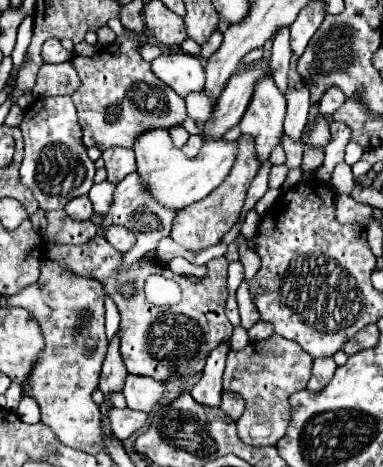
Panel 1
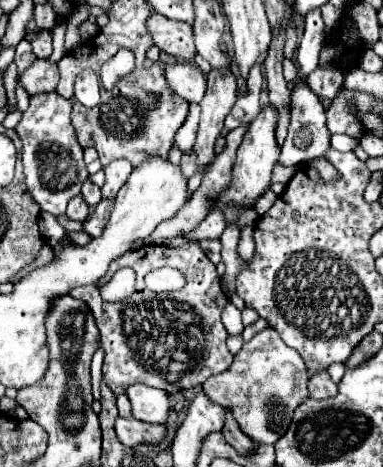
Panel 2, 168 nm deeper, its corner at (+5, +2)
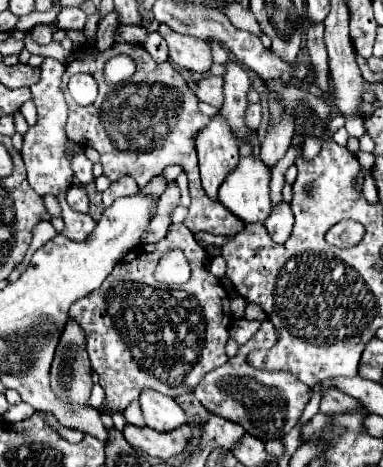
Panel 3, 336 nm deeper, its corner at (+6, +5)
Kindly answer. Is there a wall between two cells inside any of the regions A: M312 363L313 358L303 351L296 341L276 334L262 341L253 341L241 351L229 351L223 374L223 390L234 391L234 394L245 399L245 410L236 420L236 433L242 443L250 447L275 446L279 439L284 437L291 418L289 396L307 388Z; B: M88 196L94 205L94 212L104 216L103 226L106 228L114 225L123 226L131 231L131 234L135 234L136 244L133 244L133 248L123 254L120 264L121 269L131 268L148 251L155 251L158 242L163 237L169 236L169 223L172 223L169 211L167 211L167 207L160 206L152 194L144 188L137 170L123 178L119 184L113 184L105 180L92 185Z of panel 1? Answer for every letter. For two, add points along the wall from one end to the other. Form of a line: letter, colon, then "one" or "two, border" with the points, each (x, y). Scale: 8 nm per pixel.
A: one
B: two, border (117, 184), (114, 188), (110, 208), (104, 216)

